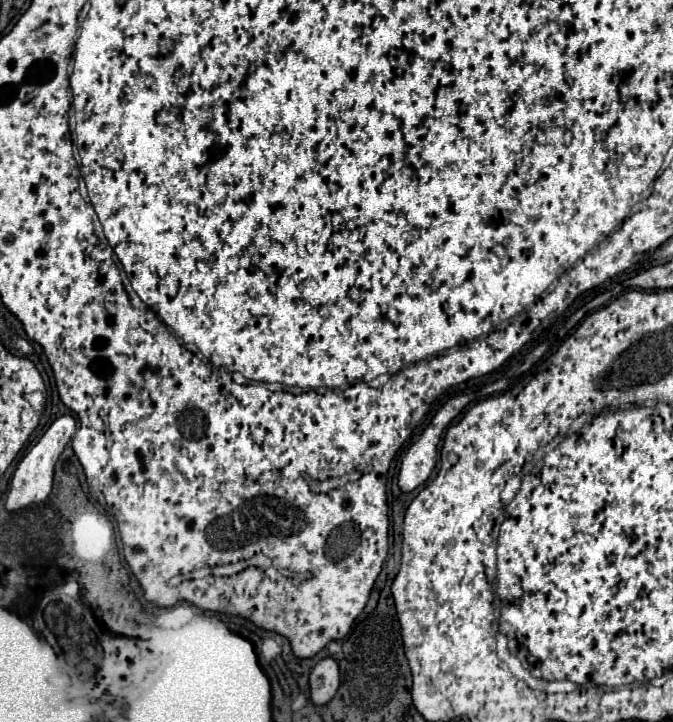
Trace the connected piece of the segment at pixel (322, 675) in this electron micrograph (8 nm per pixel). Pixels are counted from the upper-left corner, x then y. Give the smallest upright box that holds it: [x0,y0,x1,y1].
[310,658,340,706]

